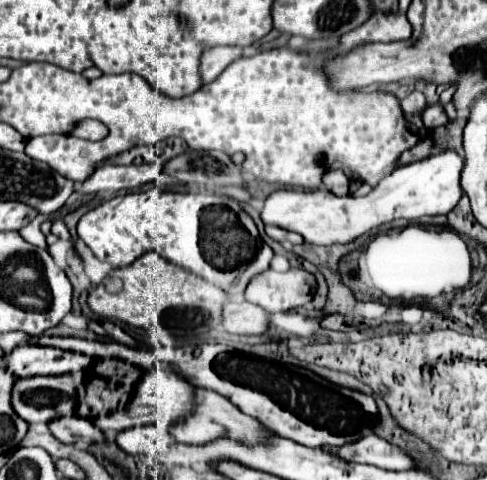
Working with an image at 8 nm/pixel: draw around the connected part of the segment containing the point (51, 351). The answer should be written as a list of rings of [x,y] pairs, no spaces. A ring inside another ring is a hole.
[[[30,344],[16,346],[12,352],[4,354],[4,368],[16,378],[34,374],[72,374],[76,370],[86,370],[92,364],[94,360],[84,354]]]

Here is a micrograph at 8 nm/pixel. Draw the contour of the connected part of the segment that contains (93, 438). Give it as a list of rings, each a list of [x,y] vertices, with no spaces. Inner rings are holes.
[[[64,416],[64,418],[56,418],[56,420],[48,422],[48,428],[54,434],[54,438],[58,438],[64,444],[78,442],[78,444],[88,446],[88,444],[106,440],[106,436],[88,418]]]

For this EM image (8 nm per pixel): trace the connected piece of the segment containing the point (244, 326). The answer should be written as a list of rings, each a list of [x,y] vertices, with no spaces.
[[[228,302],[222,326],[232,334],[264,334],[268,330],[268,314],[250,302]]]

